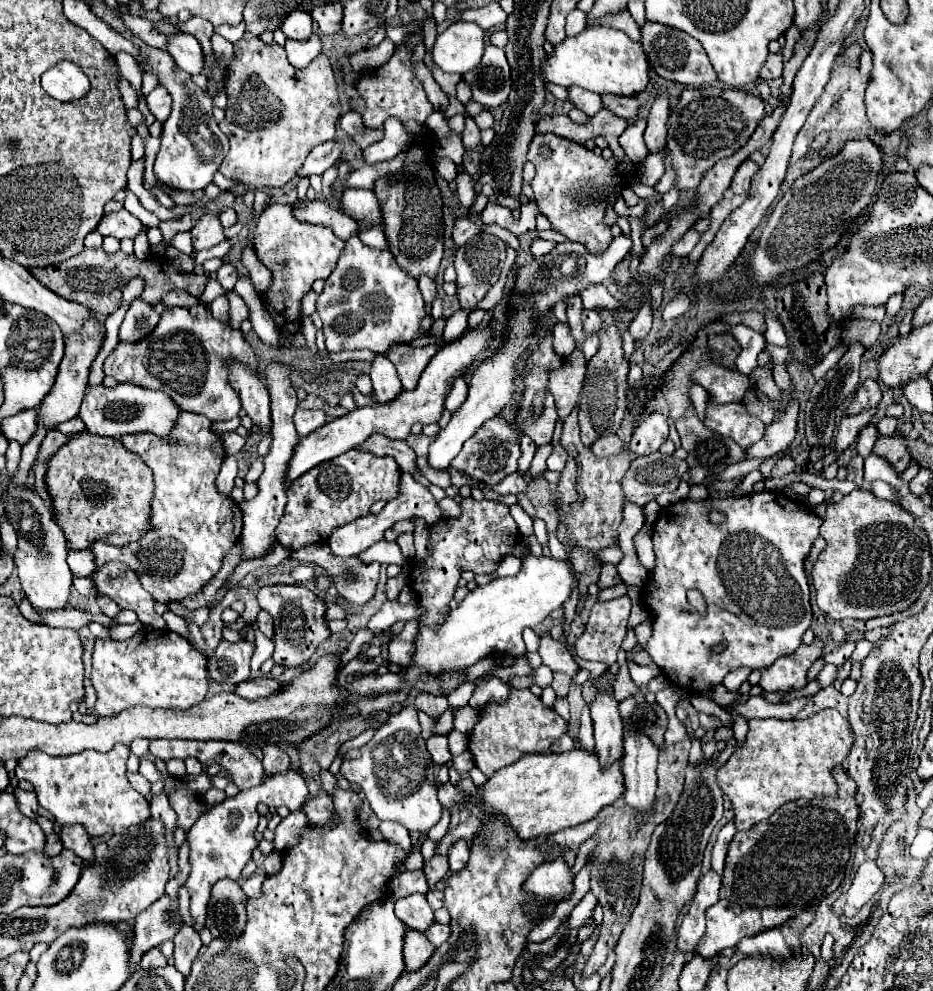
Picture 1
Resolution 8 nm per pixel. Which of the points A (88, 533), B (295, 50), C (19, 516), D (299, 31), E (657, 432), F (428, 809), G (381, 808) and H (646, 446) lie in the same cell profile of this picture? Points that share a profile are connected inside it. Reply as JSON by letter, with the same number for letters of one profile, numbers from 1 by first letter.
{"A":1,"B":2,"C":3,"D":4,"E":5,"F":6,"G":6,"H":5}

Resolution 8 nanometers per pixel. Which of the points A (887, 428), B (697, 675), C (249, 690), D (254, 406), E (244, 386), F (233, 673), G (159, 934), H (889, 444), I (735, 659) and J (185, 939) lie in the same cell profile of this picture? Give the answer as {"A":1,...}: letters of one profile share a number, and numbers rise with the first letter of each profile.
{"A":1,"B":2,"C":3,"D":4,"E":4,"F":5,"G":6,"H":7,"I":2,"J":8}

